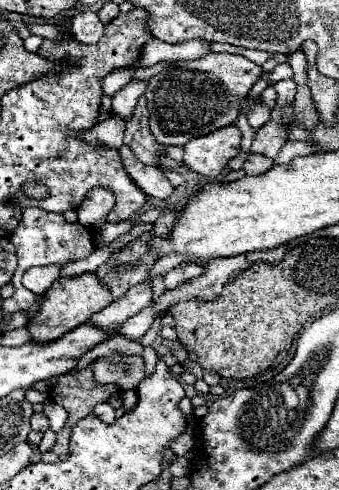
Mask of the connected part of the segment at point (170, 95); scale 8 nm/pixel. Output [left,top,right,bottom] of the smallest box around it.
[145,52,263,146]

